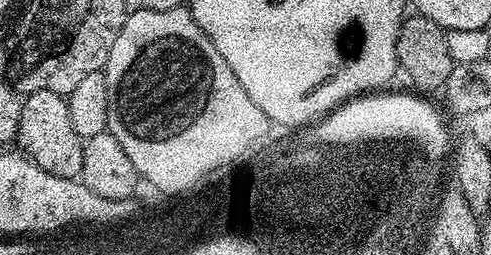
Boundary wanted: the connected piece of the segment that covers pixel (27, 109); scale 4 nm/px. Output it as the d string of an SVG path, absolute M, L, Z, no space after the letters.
M32 92L22 98L16 146L33 160L35 166L44 168L44 172L52 172L52 176L78 178L84 168L83 141L76 128L72 128L68 104L63 95L56 92Z

